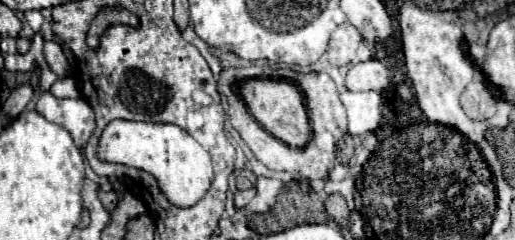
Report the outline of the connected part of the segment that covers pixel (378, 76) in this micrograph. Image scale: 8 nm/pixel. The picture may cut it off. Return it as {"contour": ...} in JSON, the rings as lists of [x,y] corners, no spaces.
{"contour":[[[369,59],[369,61],[353,65],[347,71],[345,85],[349,91],[379,91],[381,93],[389,85],[389,71],[381,61]]]}

